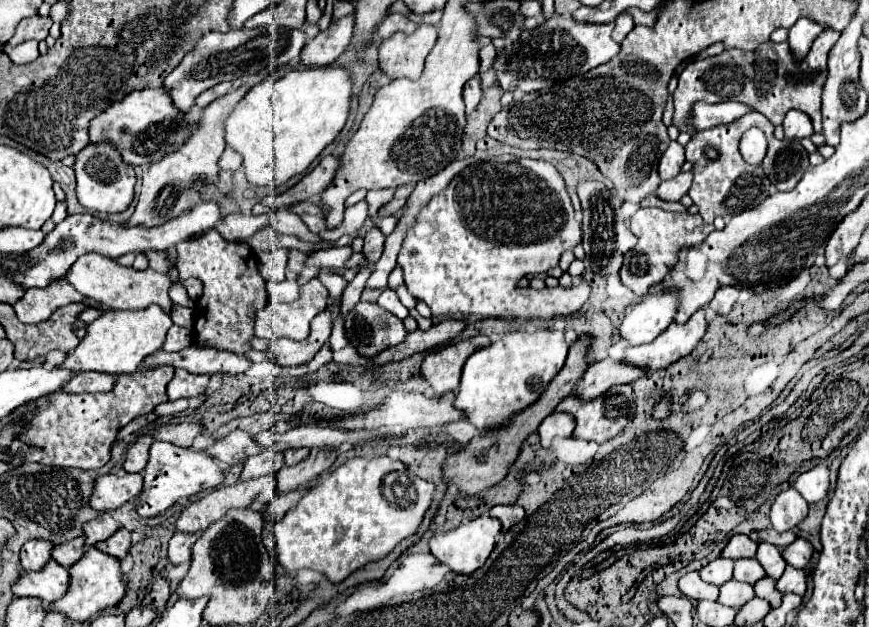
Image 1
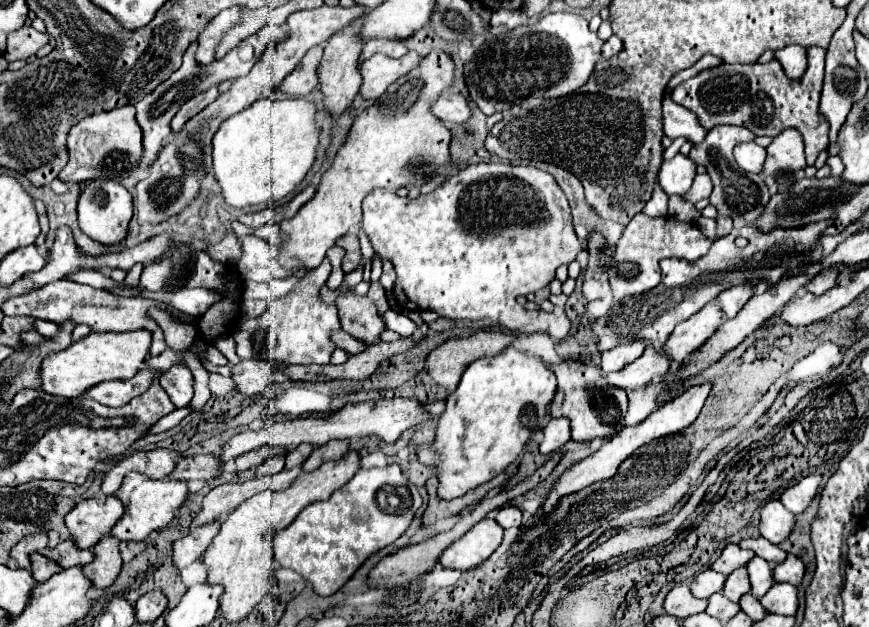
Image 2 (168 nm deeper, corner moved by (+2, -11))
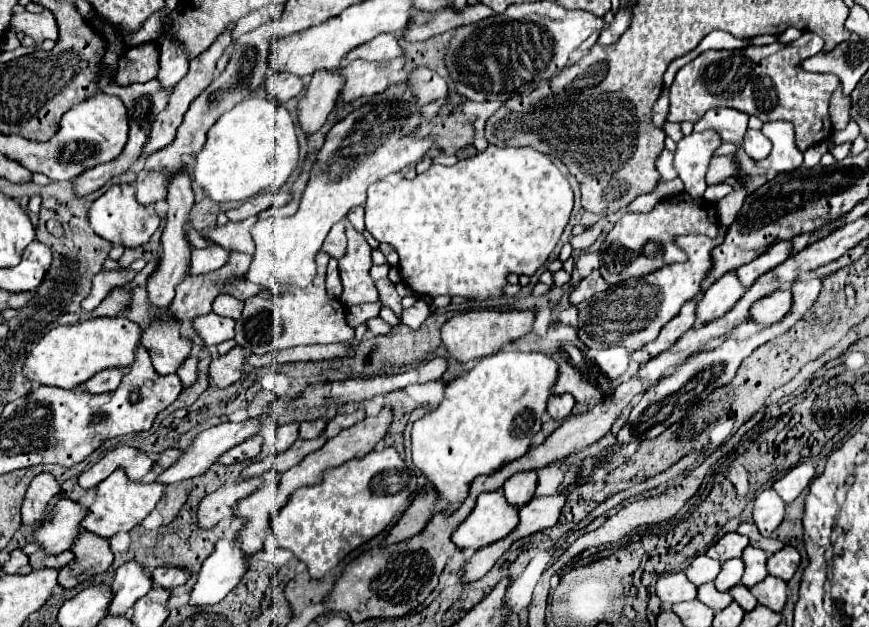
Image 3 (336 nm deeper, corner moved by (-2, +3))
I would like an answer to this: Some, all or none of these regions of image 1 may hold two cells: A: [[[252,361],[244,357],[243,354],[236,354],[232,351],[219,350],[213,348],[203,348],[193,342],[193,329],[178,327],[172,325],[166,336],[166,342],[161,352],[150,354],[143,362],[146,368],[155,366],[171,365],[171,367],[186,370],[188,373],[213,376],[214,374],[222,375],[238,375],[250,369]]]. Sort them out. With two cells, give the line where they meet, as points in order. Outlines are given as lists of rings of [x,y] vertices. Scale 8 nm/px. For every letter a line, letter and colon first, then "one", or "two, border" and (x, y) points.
A: two, border (194, 343), (180, 350), (163, 351)

